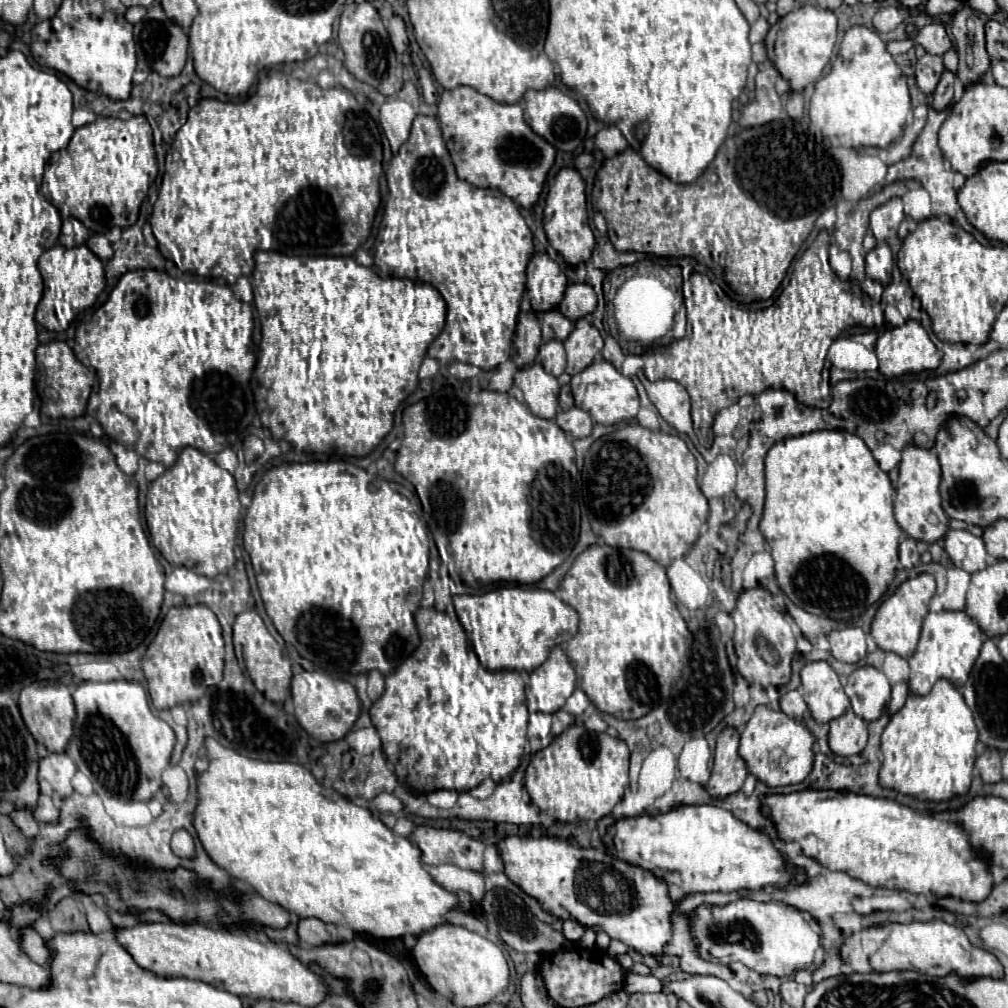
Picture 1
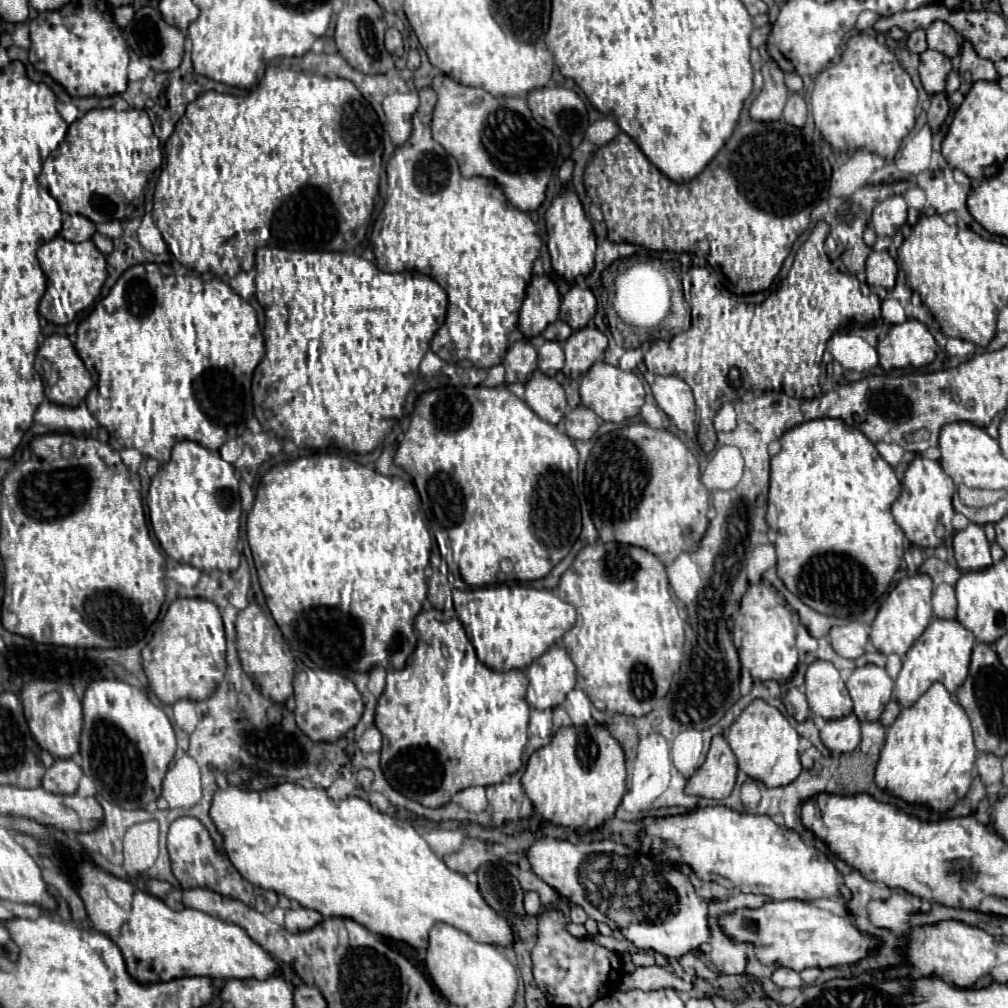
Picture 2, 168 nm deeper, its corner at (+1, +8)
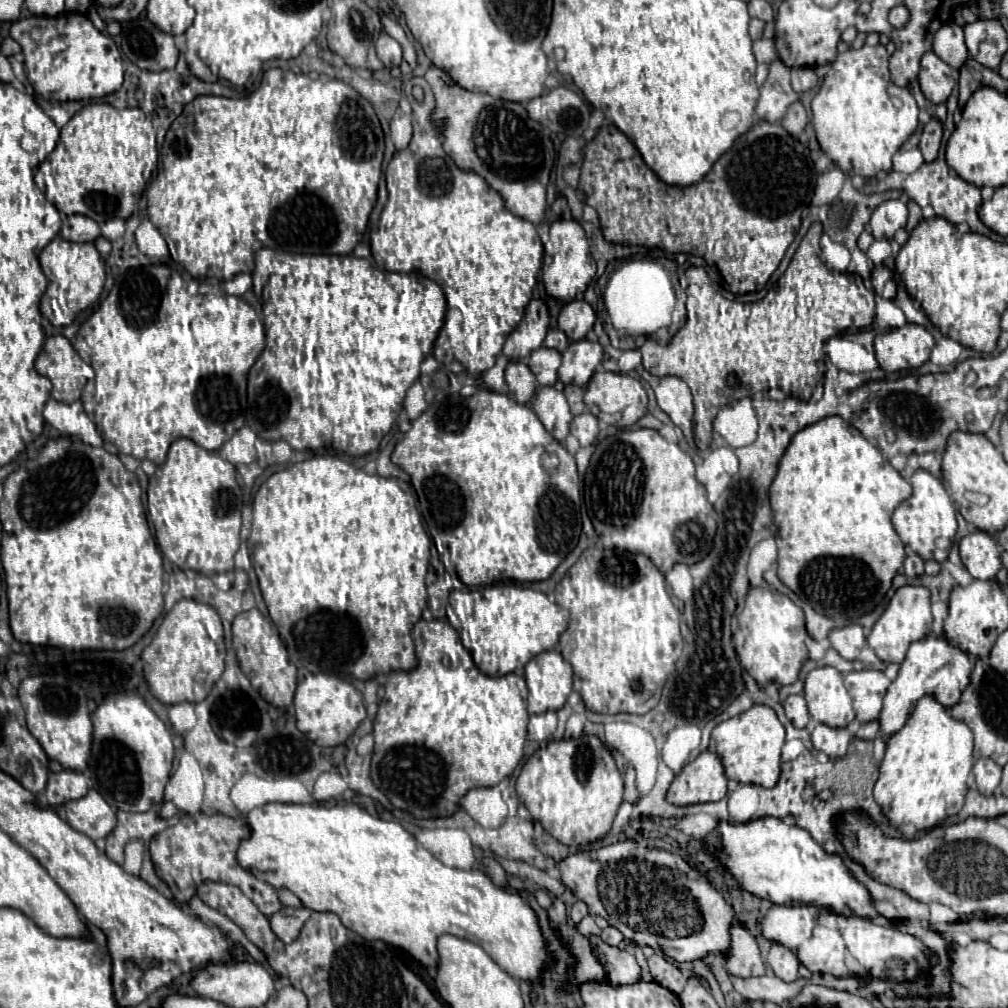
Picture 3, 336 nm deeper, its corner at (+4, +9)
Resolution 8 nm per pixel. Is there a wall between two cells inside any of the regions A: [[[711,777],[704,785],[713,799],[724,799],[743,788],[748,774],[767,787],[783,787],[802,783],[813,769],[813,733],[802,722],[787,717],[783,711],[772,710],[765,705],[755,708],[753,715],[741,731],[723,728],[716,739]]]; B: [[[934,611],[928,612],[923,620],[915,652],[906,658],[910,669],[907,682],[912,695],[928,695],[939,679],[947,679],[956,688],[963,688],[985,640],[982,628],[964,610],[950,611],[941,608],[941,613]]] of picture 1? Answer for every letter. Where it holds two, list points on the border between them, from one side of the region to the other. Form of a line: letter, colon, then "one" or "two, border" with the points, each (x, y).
A: two, border (740, 731), (737, 752), (744, 762), (748, 773)
B: one

